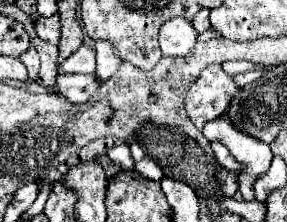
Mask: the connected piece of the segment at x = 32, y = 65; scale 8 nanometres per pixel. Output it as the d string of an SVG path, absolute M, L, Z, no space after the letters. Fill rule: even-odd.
M31 46L19 60L25 64L25 68L29 72L29 80L35 80L39 74L39 54L35 52L35 48Z

